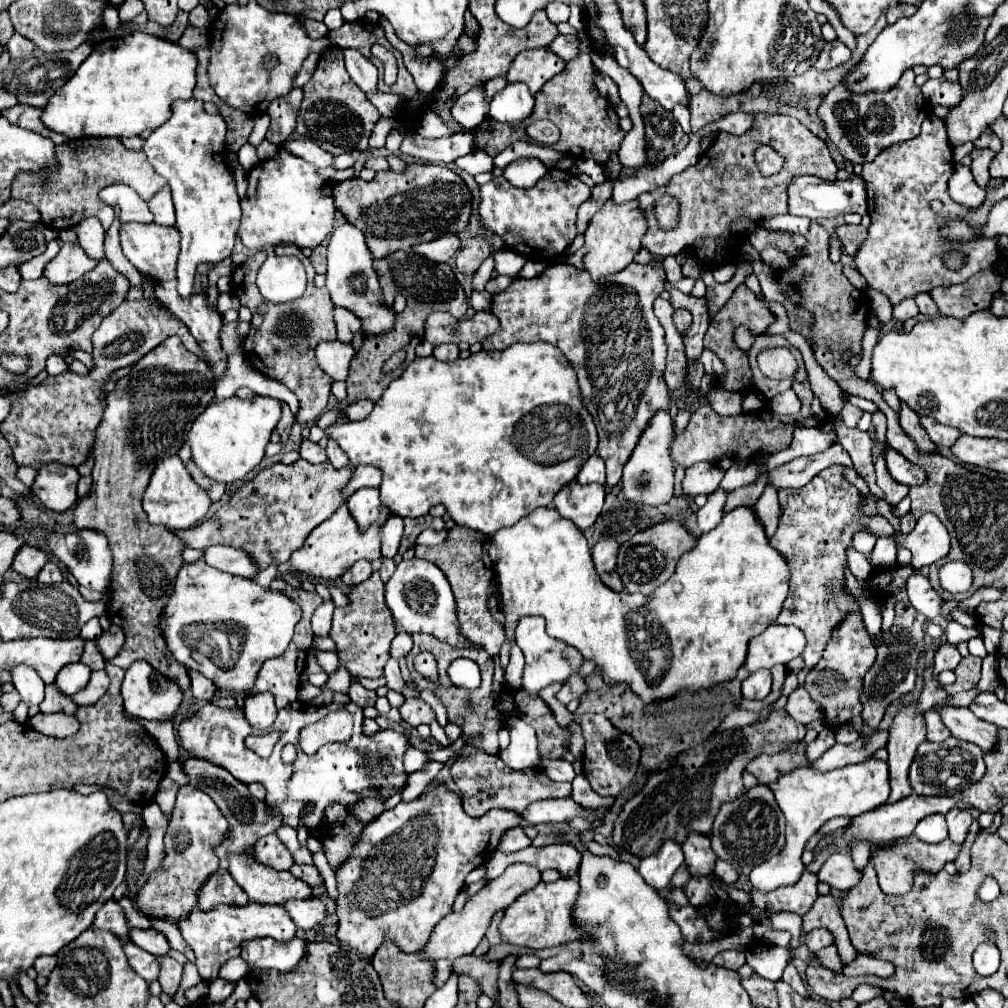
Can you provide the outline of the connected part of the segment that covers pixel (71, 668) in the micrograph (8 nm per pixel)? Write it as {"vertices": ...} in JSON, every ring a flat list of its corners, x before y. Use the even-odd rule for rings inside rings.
{"vertices":[[73,662,73,664,67,664,59,670,53,684,57,686,59,692,63,692,67,696,73,696,87,686,89,674,91,674,91,670,87,670,87,666,83,666,81,662]]}

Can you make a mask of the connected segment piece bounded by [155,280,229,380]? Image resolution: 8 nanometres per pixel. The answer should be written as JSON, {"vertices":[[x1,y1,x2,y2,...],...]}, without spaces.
{"vertices":[[167,280,167,282,159,282,155,286,155,296,157,296,159,302,163,302,189,328,189,332,193,334,193,338,197,340,197,344,203,350,203,360,209,364,209,368,213,370,215,378,219,380,225,374,225,370,227,370,227,356,229,354,223,350,221,338,219,338,221,328,223,328,223,318,221,318,221,314,215,308,209,306,207,294,199,292,199,294,191,294,189,298,181,298,179,292,177,292,177,280]]}

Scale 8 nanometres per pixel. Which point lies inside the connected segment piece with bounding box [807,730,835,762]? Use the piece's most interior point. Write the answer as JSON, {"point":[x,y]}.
{"point":[825,740]}

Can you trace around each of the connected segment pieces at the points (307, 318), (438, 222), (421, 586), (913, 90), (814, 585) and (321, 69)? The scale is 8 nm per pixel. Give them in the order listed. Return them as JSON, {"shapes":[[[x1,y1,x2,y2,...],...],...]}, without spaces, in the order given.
{"shapes":[[[277,246,275,254,277,256,297,256,303,262,303,266,307,270,307,290,295,302,273,306,271,302,263,300,263,296,259,294,259,290,255,286,257,270,265,262,267,254,255,252,249,256,249,260,245,264,237,266,233,272,233,292,237,294,239,302,243,306,247,306,253,314,253,320,251,320,253,328,251,328,249,336,243,340,243,354,251,362,251,366,257,368,261,374,265,374,267,378,277,380,277,382,285,384,289,390,293,390,293,394,299,398,299,412,297,412,295,420,301,424,307,424,321,416,321,412,327,408,327,400,331,394,333,378,319,368,319,364,315,360,315,346,319,344,319,340,335,340,335,336,337,336,335,320,333,320,333,302,325,288,317,288,313,284,315,270,313,270,309,258,303,256,297,246]],[[407,164,403,172,381,170,371,182,349,178,333,186,335,208,363,230,375,258,385,258,397,250,409,250,419,242,429,242,445,234,461,234,469,226,473,196,459,174,435,164]],[[421,558,401,560,397,564,395,574,385,584,385,602,399,628,403,628,409,634,427,632,455,646,477,646,459,634,457,618,455,618,455,598,449,588,449,582,445,574,429,560,421,560]],[[907,70,895,88,885,94,847,94,843,86,835,86,821,100,817,110,829,140,841,152,841,156,853,164,871,162,891,144,915,138,927,114,931,114,931,104,923,98,921,88,915,86,913,70]],[[829,466,825,470,821,470,807,486,791,490,791,488,783,488,779,490,779,504,783,510,779,528,775,532,775,536,769,540,771,546,775,546,779,552,783,552,783,556,789,562,791,568,791,578,789,593,785,604,777,618,777,624,793,624,797,628,801,628,809,640,805,650,801,656,807,664,807,668,813,668,817,664,817,660,822,658,825,644,831,636,831,630,849,614,849,612,859,612,861,610,861,602,851,594,851,590,847,588,847,580,845,580,845,568,847,568,847,548,853,544,853,536,857,532,869,532,873,536,893,536,895,530,893,526,883,518,883,516,863,516,859,502,863,500,863,494,845,478,843,474,845,466]],[[331,46,327,48,319,64,313,72,313,78,303,86,305,98,301,104,301,112,297,116,297,128,295,132,303,138,315,140,315,142,329,142,333,146,339,146,343,150,367,150,367,140,371,136,373,126,381,118,379,110,369,102,369,98,351,82,345,60,343,60,343,48]]]}

